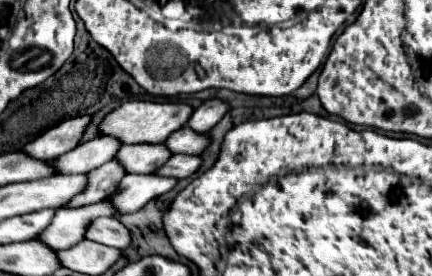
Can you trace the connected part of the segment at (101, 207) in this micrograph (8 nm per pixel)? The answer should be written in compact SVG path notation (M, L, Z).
M102 200L98 204L82 206L80 210L56 210L50 226L38 236L38 240L54 252L66 250L82 240L82 230L86 230L86 222L98 216L114 216L110 210L110 202Z

